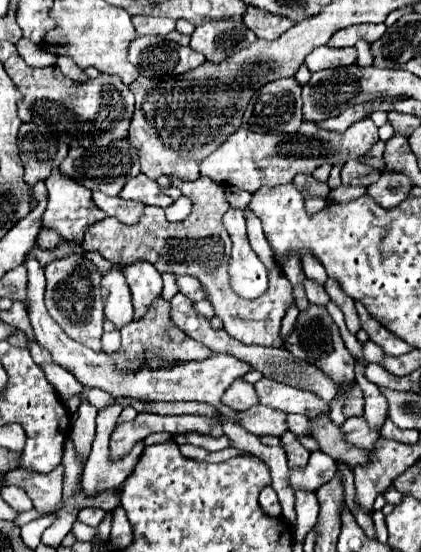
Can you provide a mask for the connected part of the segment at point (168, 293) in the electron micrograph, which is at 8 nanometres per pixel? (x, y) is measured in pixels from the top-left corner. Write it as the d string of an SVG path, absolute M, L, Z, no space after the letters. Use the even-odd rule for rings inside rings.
M163 274L163 298L165 300L171 300L179 290L177 290L177 284L175 284L175 276L173 274Z

